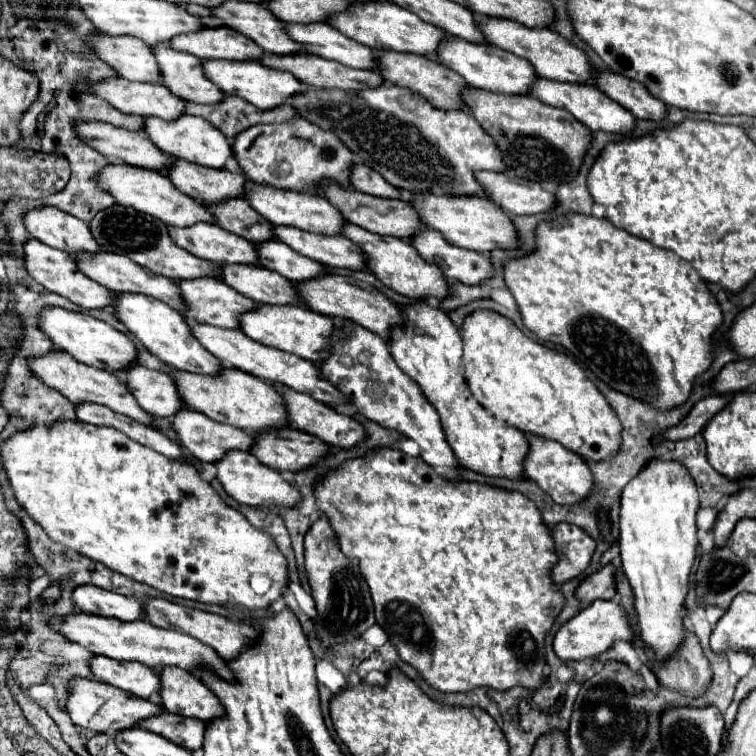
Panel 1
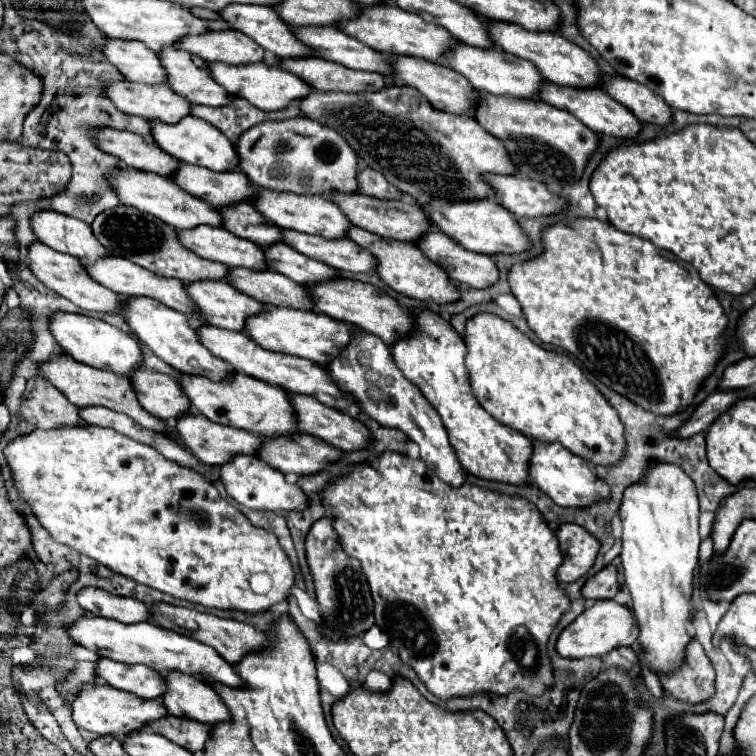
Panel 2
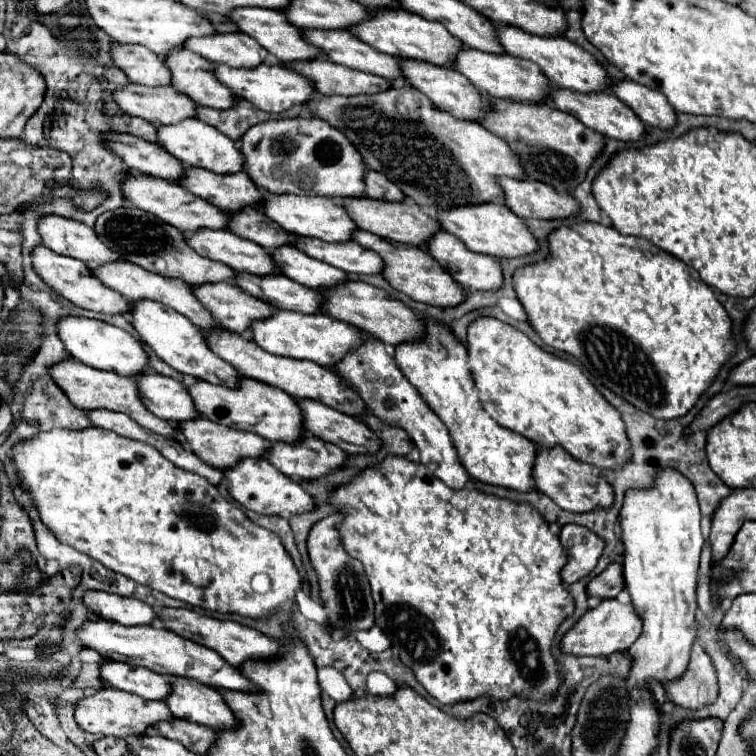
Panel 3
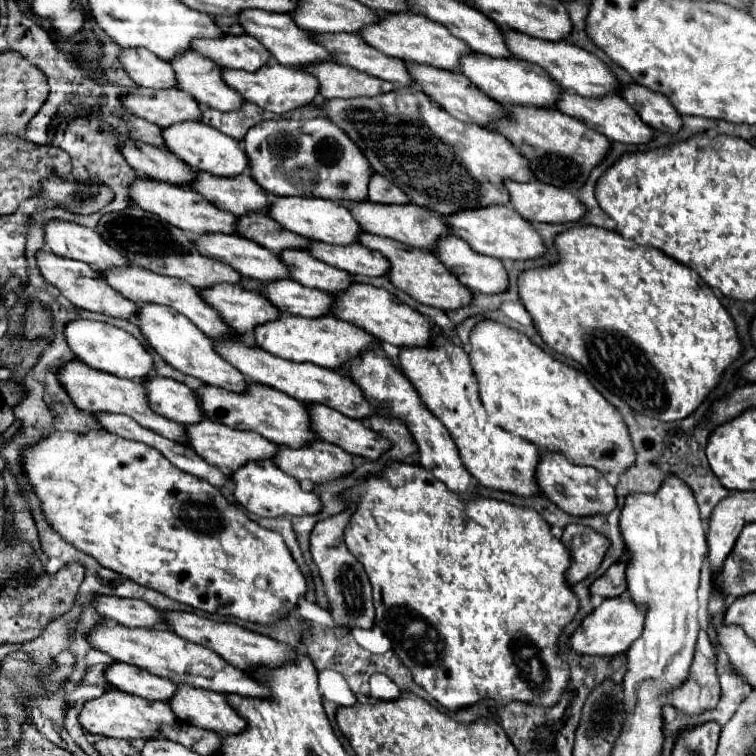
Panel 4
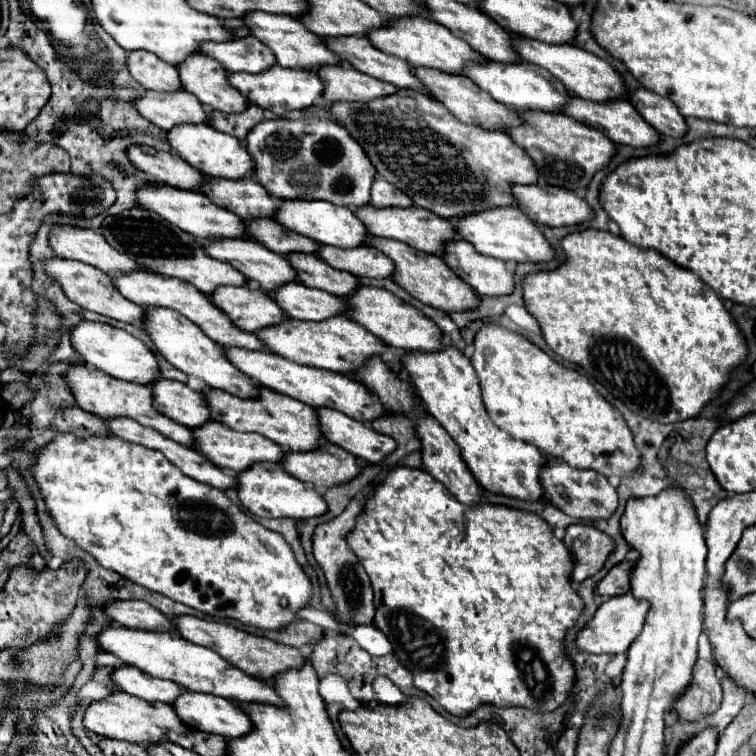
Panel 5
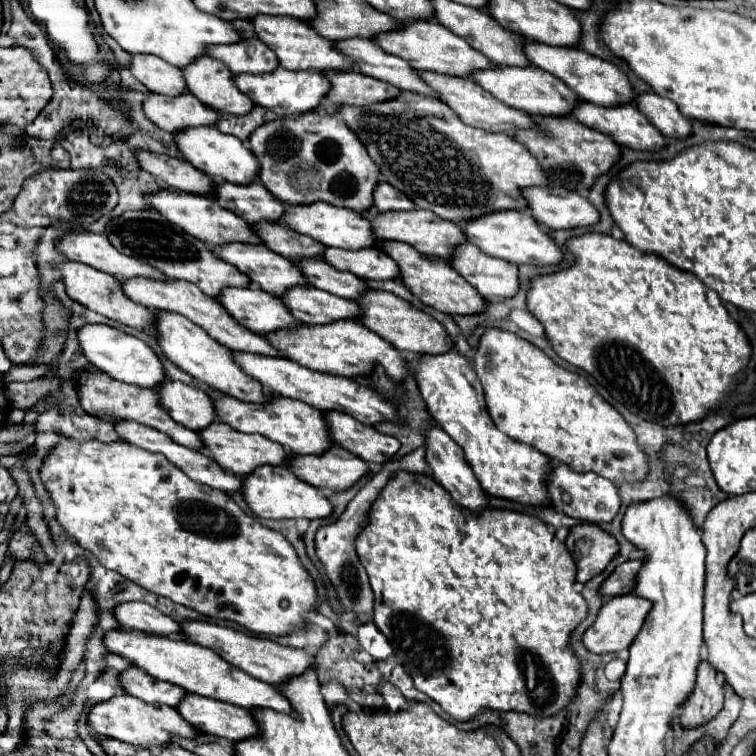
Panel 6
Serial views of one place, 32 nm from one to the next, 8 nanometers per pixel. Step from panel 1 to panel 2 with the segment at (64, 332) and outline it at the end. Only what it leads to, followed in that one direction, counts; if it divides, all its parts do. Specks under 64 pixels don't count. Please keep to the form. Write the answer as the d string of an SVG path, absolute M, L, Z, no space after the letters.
M56 312L50 320L50 330L58 340L58 344L64 348L64 352L68 352L74 360L80 360L82 364L88 364L100 370L110 370L122 376L130 376L134 370L142 366L144 356L142 356L140 344L128 332L122 332L120 328L110 326L98 318Z

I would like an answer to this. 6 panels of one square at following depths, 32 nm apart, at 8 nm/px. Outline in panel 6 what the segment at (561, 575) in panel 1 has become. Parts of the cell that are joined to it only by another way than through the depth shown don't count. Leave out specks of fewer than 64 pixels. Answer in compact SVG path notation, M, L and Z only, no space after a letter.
M578 524L570 528L566 542L576 542L576 580L586 584L596 574L604 572L612 558L620 552L616 538L594 524Z

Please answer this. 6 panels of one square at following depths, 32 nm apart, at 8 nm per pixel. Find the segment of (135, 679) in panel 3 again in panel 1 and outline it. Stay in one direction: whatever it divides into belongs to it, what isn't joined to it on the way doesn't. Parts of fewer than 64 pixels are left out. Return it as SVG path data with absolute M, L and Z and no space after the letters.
M94 656L90 660L92 674L110 686L126 690L140 698L152 698L160 692L160 676L144 664L124 664L108 660L106 656Z

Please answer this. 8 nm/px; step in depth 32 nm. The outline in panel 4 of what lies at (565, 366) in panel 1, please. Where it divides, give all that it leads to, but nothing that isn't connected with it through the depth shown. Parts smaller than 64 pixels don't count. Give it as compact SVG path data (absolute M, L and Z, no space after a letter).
M484 320L470 336L472 352L470 364L478 378L482 404L494 424L506 432L536 444L546 452L560 452L572 464L592 466L602 474L624 474L636 462L636 450L630 440L630 432L622 420L622 414L590 384L590 380L572 366L566 366L530 342L524 334L506 328L500 322Z

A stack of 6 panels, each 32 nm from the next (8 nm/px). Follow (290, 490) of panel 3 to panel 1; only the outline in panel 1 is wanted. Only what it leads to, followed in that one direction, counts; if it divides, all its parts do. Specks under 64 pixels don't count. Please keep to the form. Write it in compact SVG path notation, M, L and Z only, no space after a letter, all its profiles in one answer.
M232 450L224 456L224 460L216 462L218 468L218 480L222 482L224 490L228 496L232 496L236 502L250 506L250 508L260 508L260 506L274 506L274 508L294 508L300 504L302 496L300 492L284 480L284 476L274 470L264 466L256 456L252 456L250 452L238 452Z

